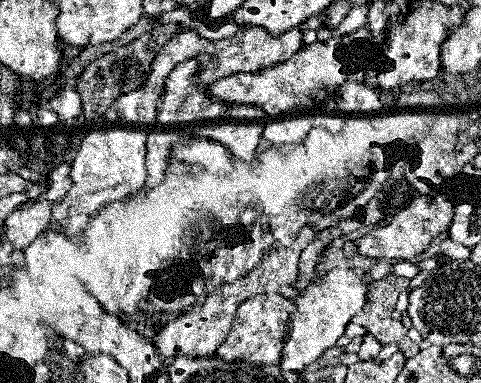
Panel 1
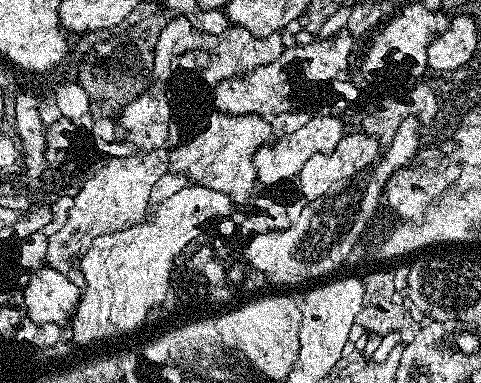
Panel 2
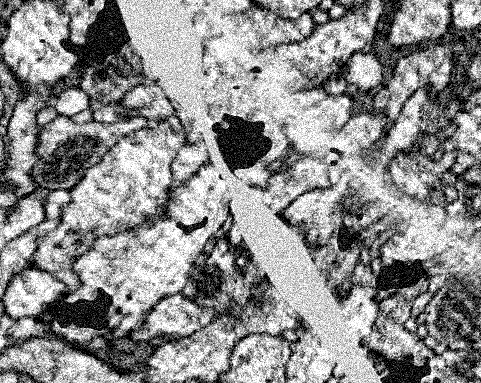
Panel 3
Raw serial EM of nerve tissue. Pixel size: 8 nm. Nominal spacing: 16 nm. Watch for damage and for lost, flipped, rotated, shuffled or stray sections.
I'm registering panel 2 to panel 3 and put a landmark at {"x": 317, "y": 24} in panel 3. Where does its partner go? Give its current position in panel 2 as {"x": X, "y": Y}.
{"x": 287, "y": 44}

